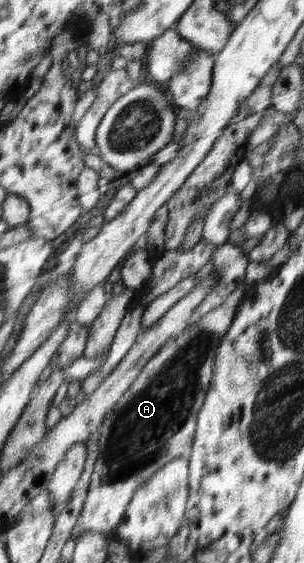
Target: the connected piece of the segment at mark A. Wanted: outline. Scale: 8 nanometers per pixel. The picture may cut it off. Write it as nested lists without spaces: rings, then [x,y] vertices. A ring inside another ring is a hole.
[[[240,283],[216,308],[207,312],[198,322],[188,324],[183,331],[176,333],[162,348],[159,348],[159,352],[148,360],[139,376],[132,381],[128,390],[104,417],[98,428],[99,455],[94,463],[89,491],[79,514],[79,520],[71,532],[75,542],[80,534],[88,531],[103,535],[115,531],[134,493],[157,470],[183,454],[189,458],[188,450],[194,440],[198,414],[211,385],[218,347],[243,303],[246,290],[248,287]]]

